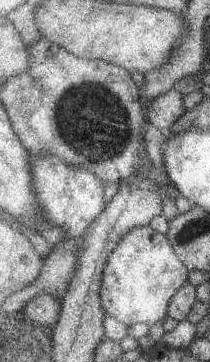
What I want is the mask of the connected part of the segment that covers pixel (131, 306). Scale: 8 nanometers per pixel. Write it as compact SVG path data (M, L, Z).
M149 225L130 230L110 254L104 270L101 288L104 314L126 326L161 323L169 316L172 298L188 283L189 271L166 234L152 230Z

